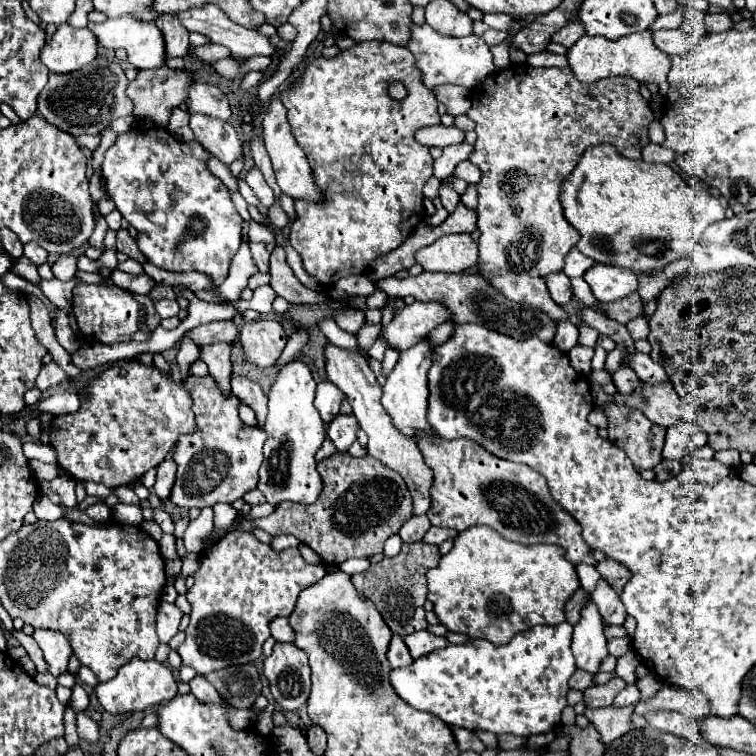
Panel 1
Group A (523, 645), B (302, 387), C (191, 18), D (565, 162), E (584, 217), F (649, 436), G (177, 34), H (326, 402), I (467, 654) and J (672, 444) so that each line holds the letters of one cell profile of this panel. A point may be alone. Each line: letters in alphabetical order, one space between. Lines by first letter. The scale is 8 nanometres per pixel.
A I
B
C
D
E
F
G
H
J

